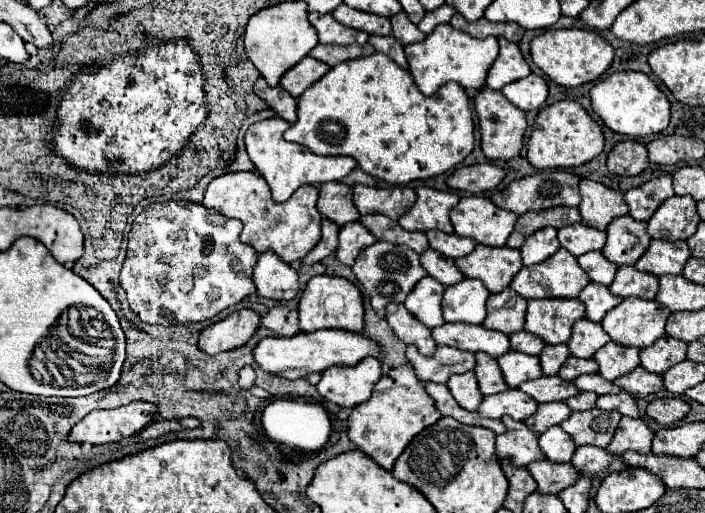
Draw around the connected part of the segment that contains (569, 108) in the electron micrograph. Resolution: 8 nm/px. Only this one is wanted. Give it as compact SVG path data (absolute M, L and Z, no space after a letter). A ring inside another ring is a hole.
M557 101L539 111L527 147L527 159L535 169L575 167L603 151L603 131L577 101Z

